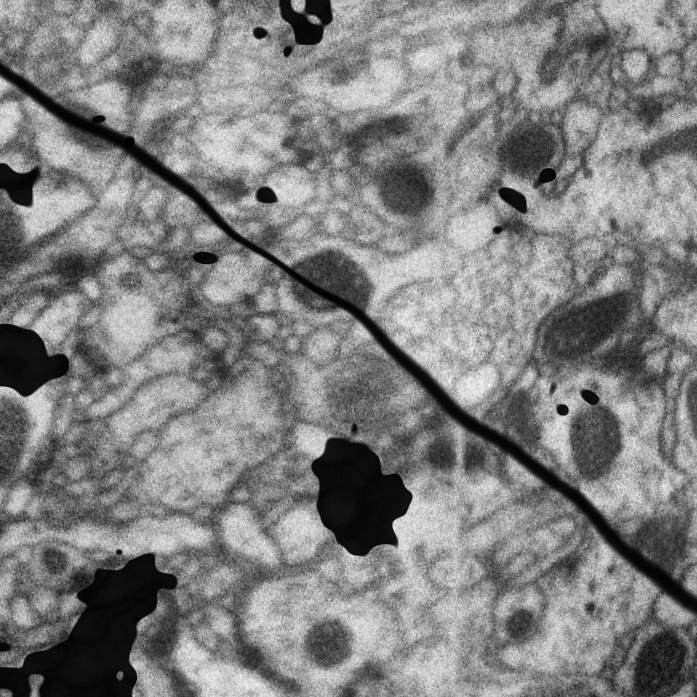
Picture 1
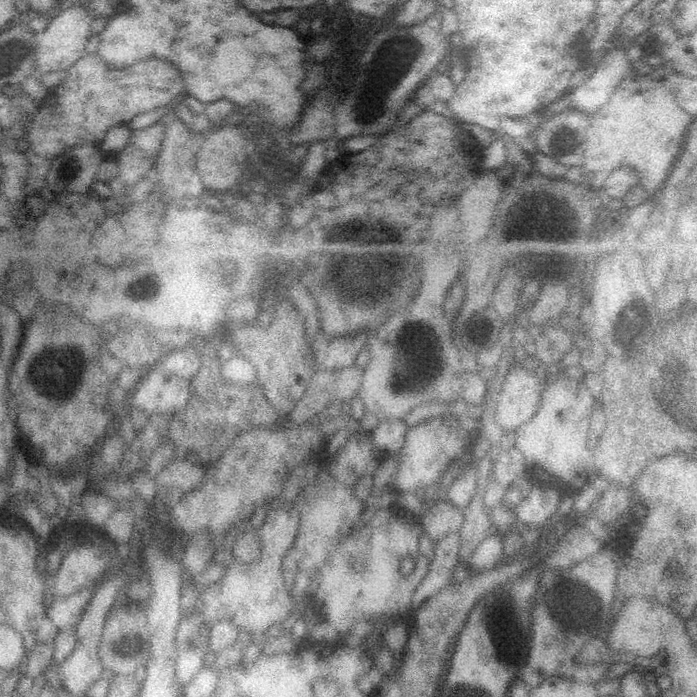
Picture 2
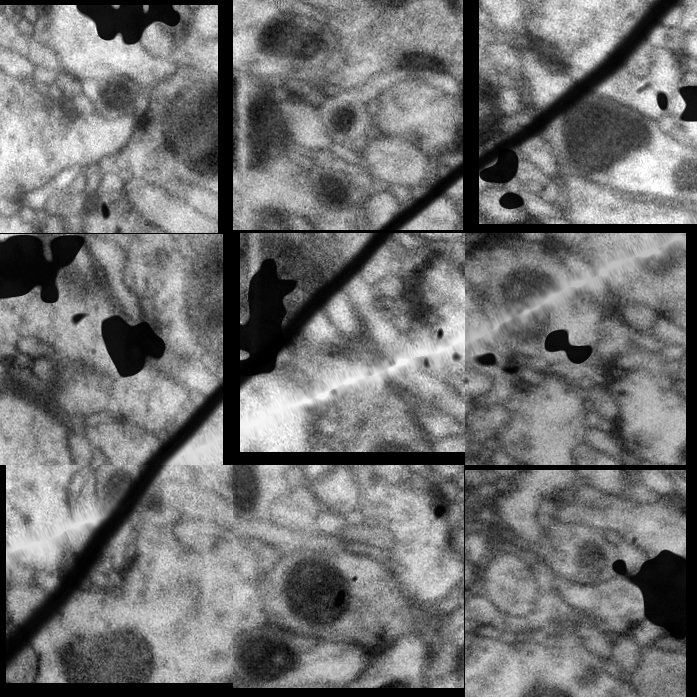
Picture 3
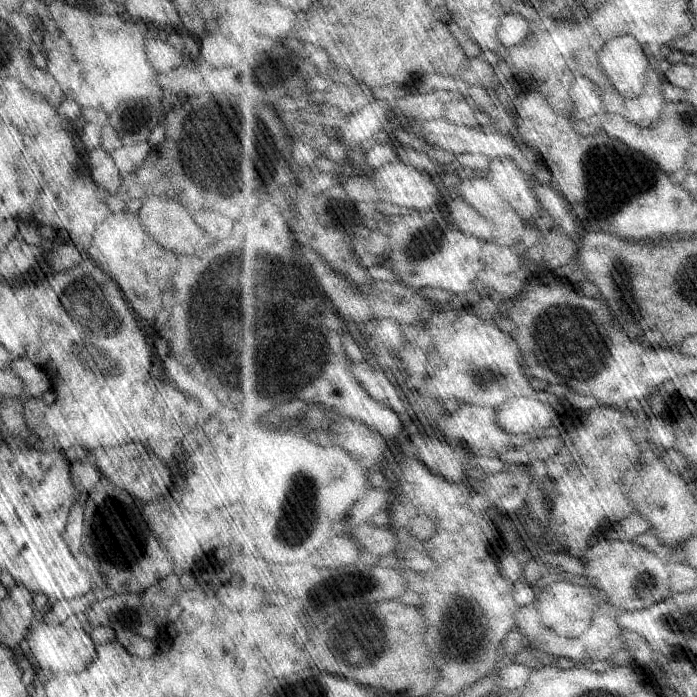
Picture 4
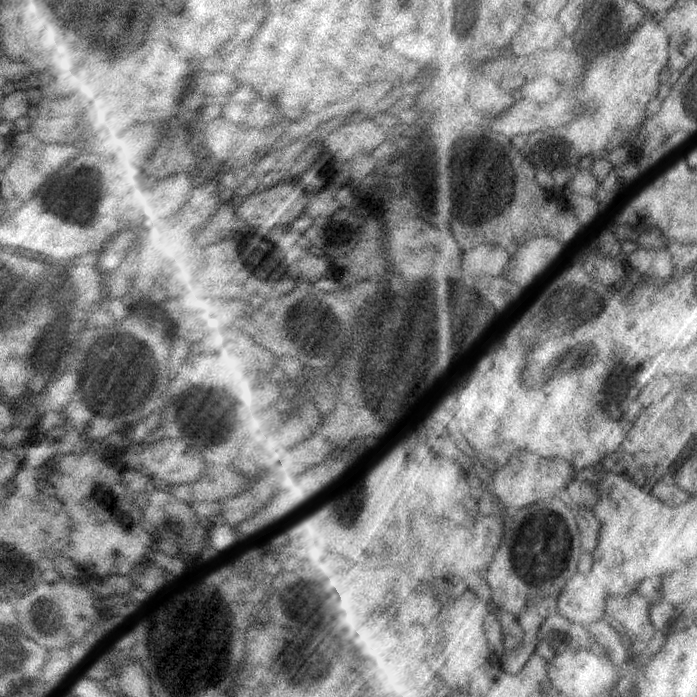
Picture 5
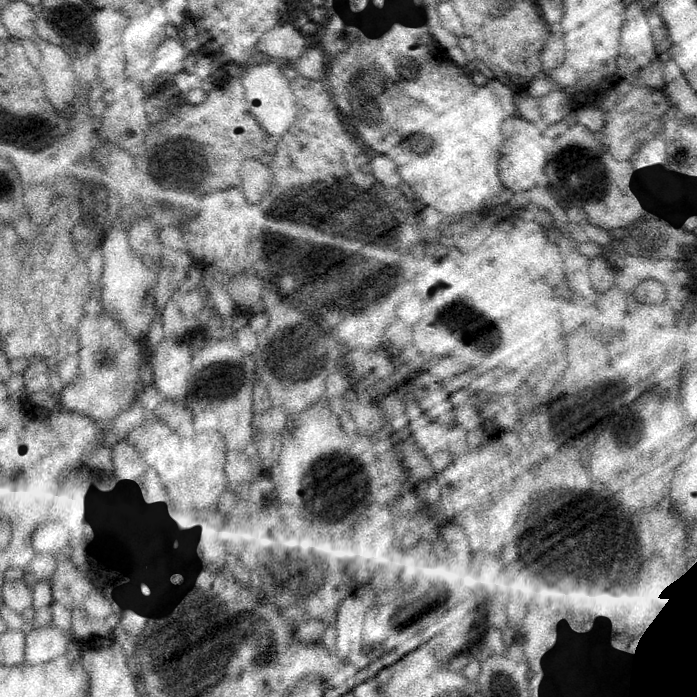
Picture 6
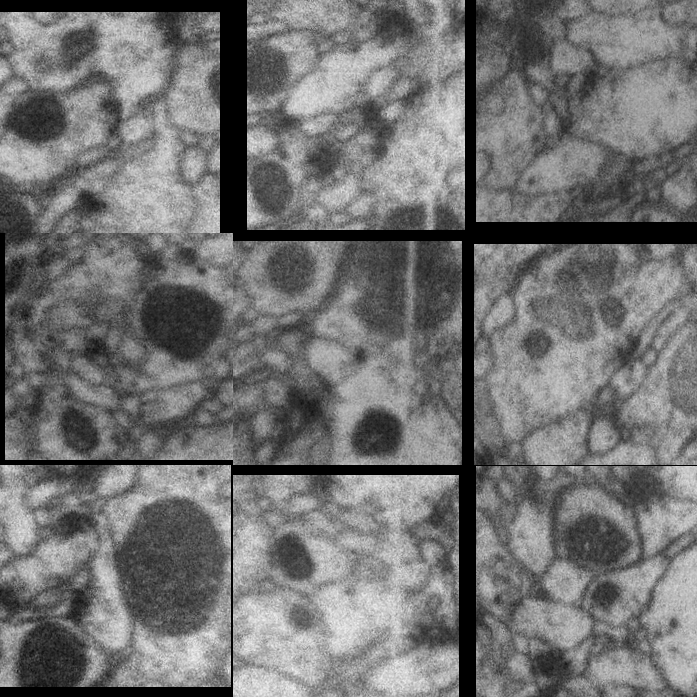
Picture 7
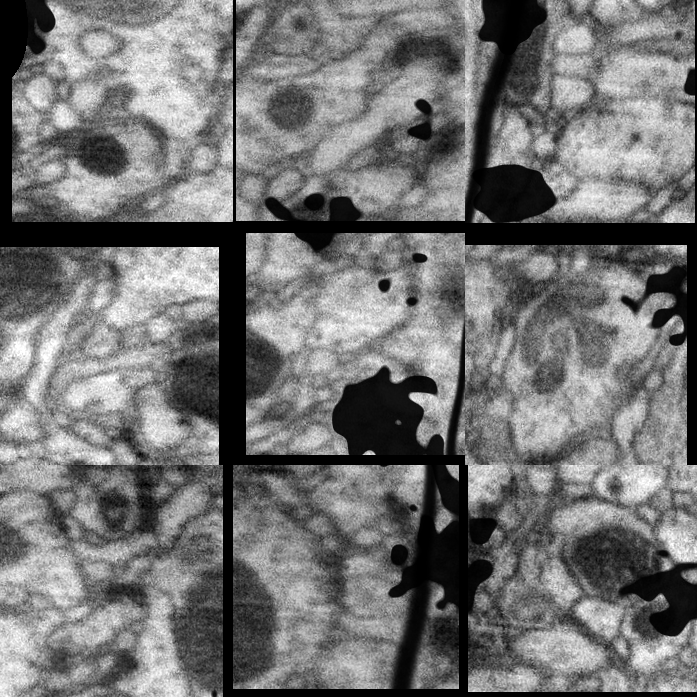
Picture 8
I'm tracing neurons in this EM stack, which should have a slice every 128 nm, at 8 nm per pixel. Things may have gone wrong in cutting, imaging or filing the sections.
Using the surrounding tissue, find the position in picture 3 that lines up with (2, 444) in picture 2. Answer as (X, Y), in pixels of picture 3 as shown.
(393, 654)

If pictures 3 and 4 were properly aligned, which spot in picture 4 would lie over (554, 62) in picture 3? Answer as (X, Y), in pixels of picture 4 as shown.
(535, 85)

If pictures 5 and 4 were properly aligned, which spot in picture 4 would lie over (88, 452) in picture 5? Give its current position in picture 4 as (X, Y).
(600, 419)

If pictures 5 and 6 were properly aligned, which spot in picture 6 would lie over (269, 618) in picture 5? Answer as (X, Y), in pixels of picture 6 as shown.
(576, 456)

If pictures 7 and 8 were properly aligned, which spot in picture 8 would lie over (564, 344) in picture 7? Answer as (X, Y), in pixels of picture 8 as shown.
(569, 379)

